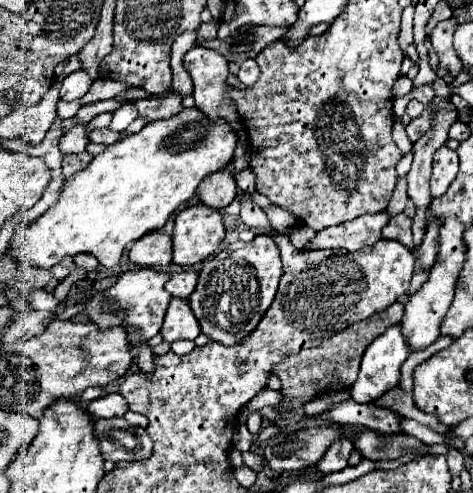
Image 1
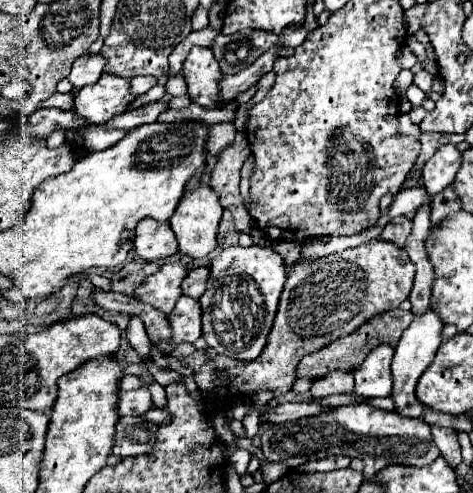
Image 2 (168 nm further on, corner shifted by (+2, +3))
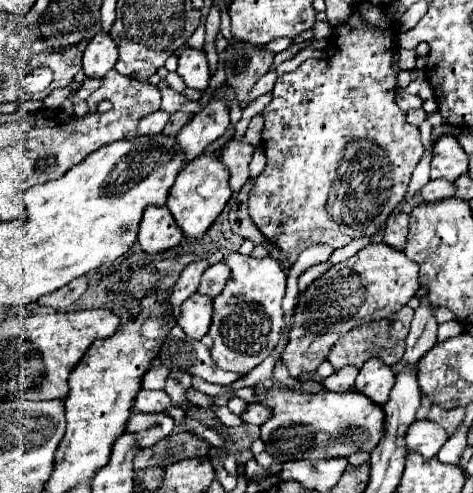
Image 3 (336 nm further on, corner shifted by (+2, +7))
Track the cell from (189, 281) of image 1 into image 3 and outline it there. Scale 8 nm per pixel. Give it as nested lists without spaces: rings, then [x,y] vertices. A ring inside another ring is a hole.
[[[219,262],[219,264],[213,264],[205,276],[201,278],[201,286],[199,286],[199,292],[201,294],[207,294],[207,296],[217,296],[221,294],[221,290],[225,288],[225,284],[229,282],[229,276],[231,276],[231,270],[225,262]]]

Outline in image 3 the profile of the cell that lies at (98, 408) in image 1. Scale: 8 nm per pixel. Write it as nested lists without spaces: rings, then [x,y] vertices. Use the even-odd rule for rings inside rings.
[[[141,390],[135,398],[135,406],[133,412],[147,412],[147,414],[155,414],[155,412],[165,412],[171,404],[171,398],[167,396],[167,392],[151,392],[151,390]]]

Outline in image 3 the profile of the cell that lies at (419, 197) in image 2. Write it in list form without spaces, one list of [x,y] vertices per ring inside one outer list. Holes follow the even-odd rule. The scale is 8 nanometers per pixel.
[[[445,178],[431,180],[427,186],[423,186],[421,196],[425,198],[425,202],[437,202],[437,200],[451,198],[451,196],[455,196],[455,182],[445,180]]]

